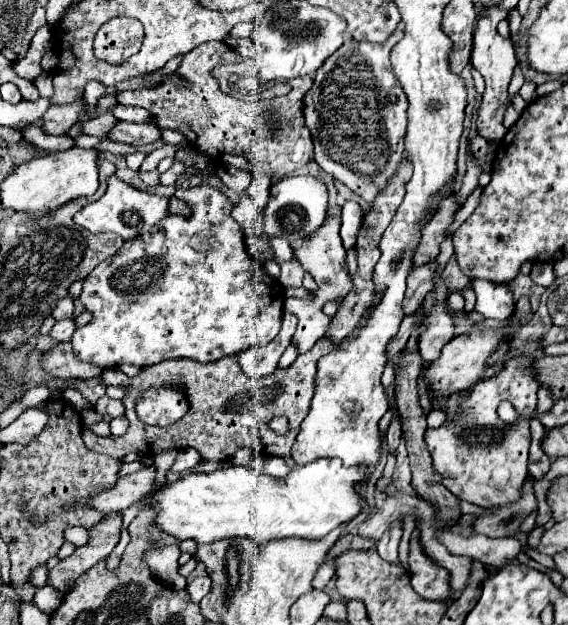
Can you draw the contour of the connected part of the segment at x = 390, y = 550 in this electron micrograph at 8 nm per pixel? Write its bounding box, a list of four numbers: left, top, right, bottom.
[376,522,402,564]

